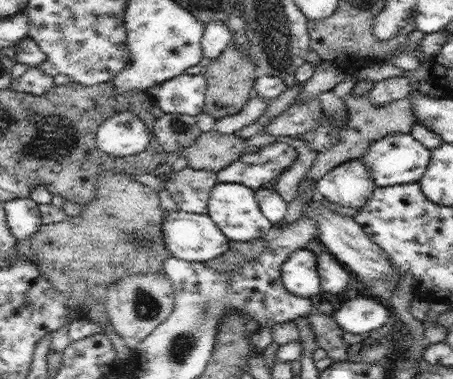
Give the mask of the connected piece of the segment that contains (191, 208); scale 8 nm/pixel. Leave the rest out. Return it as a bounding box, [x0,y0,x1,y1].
[165,166,219,214]

